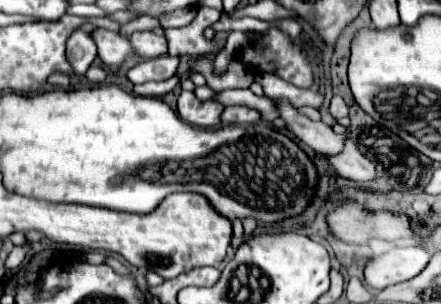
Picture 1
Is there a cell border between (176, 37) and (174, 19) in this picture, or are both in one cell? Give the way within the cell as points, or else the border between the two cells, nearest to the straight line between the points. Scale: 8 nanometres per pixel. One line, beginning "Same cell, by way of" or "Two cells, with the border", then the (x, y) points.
Two cells, with the border (165, 29), (172, 27), (183, 27), (191, 24), (191, 22), (193, 22), (193, 20), (195, 19), (195, 16), (197, 16), (198, 7)

